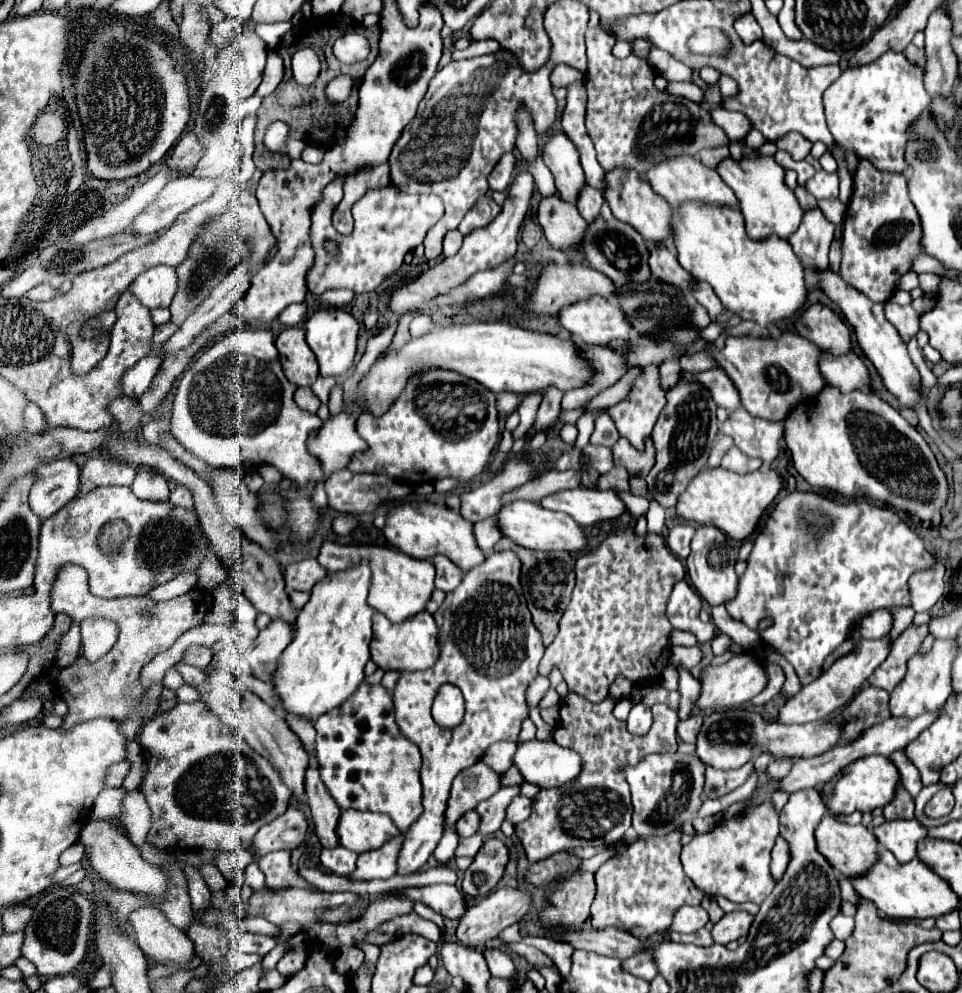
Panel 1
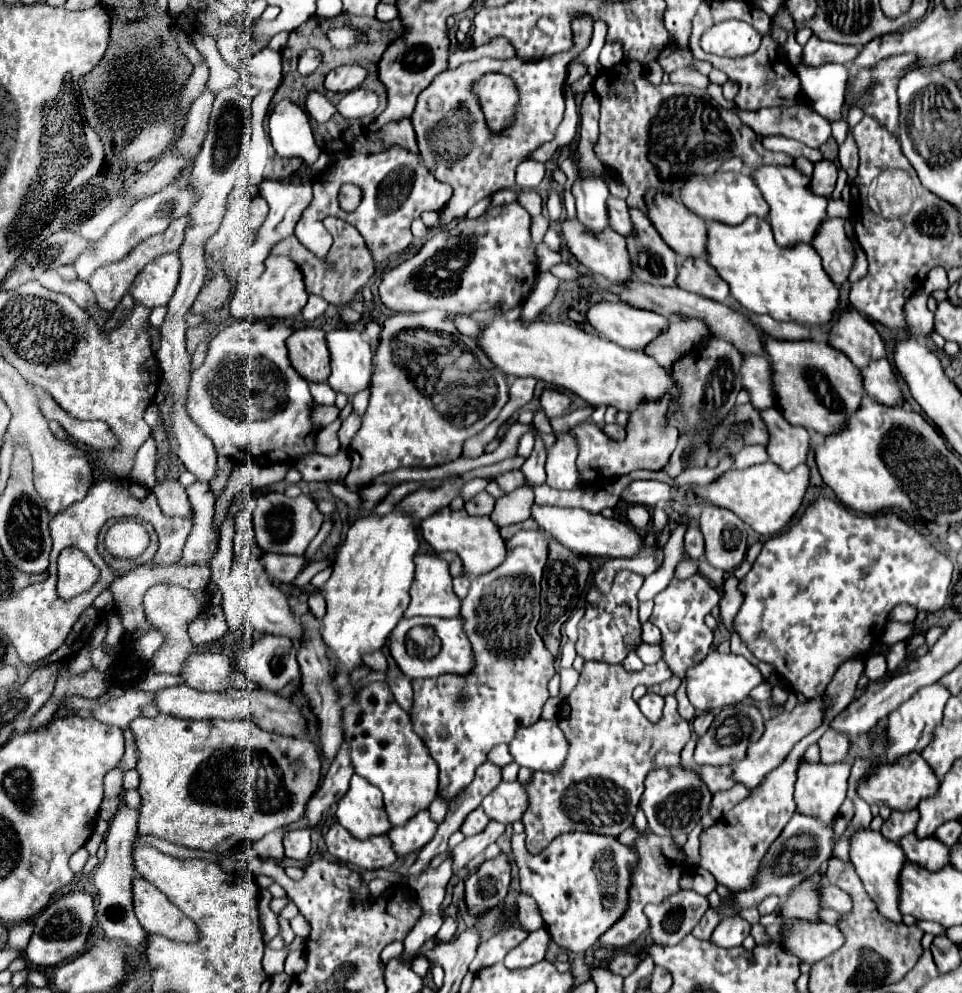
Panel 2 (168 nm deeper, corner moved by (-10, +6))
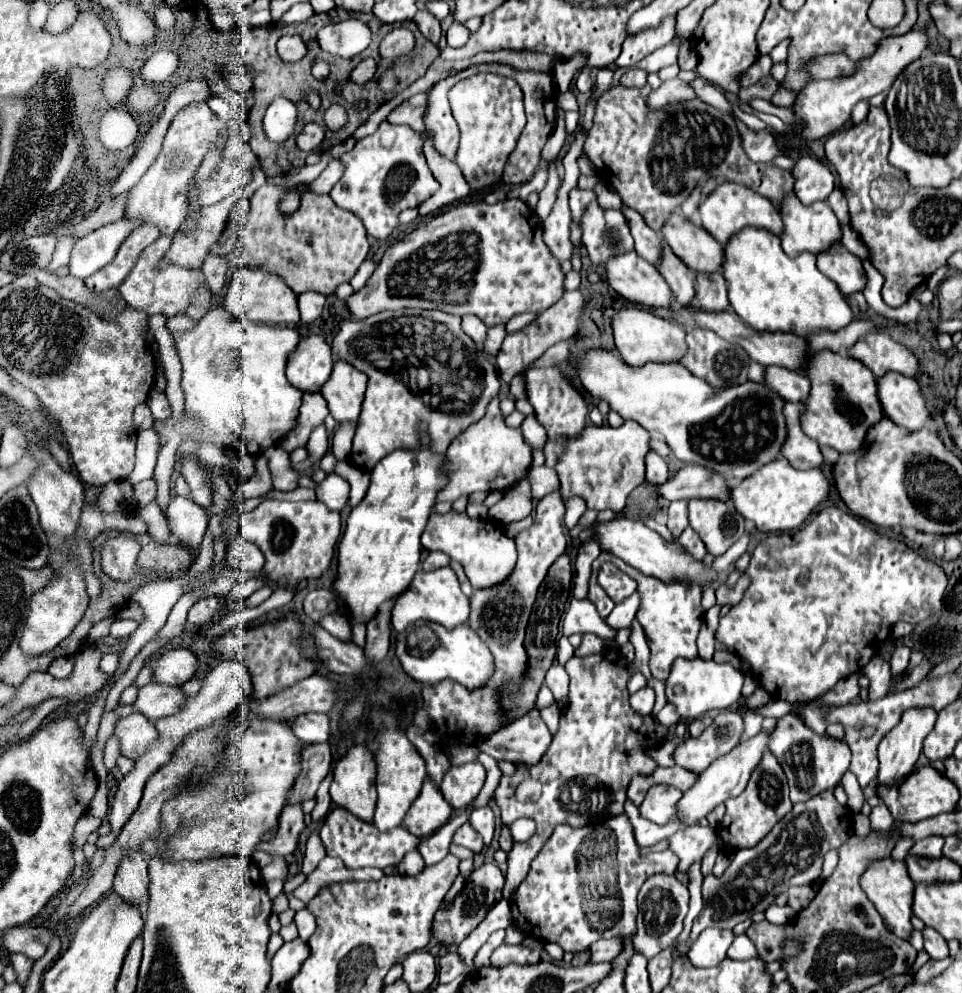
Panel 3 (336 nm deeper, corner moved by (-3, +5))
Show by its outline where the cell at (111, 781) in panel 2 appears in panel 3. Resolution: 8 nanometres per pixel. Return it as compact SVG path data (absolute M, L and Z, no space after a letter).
M106 783L98 785L98 791L96 791L96 795L94 795L92 803L90 803L88 813L92 813L98 819L106 817L106 813L108 813L108 787L106 787Z

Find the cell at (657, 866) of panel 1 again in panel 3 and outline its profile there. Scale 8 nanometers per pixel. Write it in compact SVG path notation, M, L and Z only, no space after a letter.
M600 939L590 947L590 963L610 963L620 953L620 939Z

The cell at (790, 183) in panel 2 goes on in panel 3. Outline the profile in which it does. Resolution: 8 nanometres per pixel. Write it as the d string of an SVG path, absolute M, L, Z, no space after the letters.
M796 195L792 197L786 197L784 199L784 205L780 207L780 213L784 217L784 233L782 233L782 249L788 257L798 257L800 253L808 251L808 253L824 253L832 247L838 247L842 245L842 229L840 229L840 221L838 217L834 215L834 211L830 209L828 203L824 201L818 201L816 205L802 205Z

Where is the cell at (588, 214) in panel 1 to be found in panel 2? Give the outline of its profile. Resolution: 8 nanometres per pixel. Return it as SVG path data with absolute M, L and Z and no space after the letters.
M613 194L607 198L607 214L609 214L609 226L627 236L627 232L631 232L631 220L629 220L629 208L625 204L625 200L617 200Z

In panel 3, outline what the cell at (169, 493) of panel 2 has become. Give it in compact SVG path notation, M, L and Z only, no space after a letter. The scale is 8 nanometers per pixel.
M172 497L166 519L170 525L170 531L180 539L180 543L192 551L200 549L206 525L208 525L208 515L206 511L196 505L192 499L186 497Z

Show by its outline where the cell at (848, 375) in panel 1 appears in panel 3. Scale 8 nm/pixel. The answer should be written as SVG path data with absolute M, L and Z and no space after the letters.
M886 373L878 379L878 395L886 417L906 429L922 429L930 419L922 385L902 373Z

